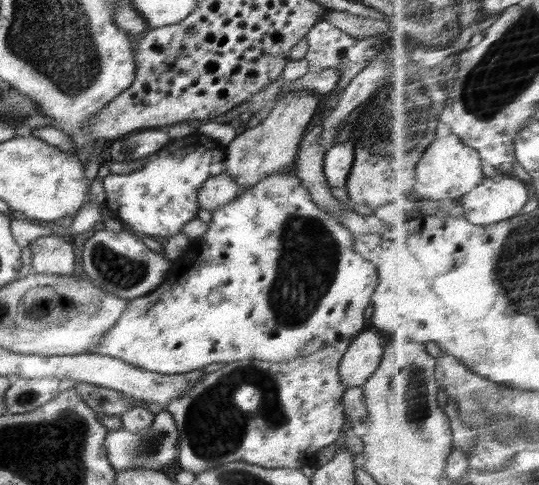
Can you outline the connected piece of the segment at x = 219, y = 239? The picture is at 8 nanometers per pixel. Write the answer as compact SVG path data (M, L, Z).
M293 163L293 166L289 168L289 174L273 173L265 176L255 186L247 188L231 202L213 210L213 218L207 224L208 230L195 241L188 253L181 257L177 269L170 271L171 279L167 277L163 287L159 285L154 289L155 293L161 293L161 295L147 294L145 297L128 300L125 311L119 317L119 322L107 331L101 344L90 353L111 355L144 371L173 375L201 370L209 364L219 362L227 364L247 359L250 361L259 359L271 363L288 362L300 356L310 355L323 347L334 345L337 341L351 341L363 331L369 324L371 296L379 279L376 267L353 249L354 233L351 233L351 230L341 225L335 216L331 216L311 199L309 190L301 184L301 178L295 173L295 167L296 164Z

